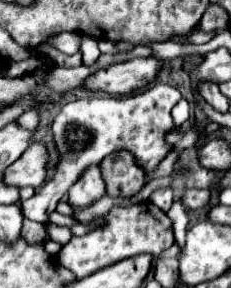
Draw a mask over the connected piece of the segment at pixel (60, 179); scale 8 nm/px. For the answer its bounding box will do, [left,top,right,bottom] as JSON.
[21,84,181,224]

